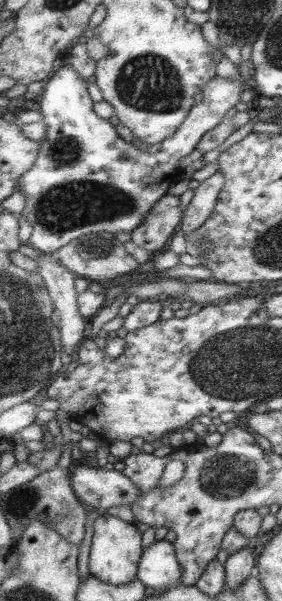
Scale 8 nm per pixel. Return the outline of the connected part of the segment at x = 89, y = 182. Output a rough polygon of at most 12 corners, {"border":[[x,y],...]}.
{"border":[[66,61],[16,189],[27,244],[130,232],[244,85],[212,77],[167,139],[138,151]]}

